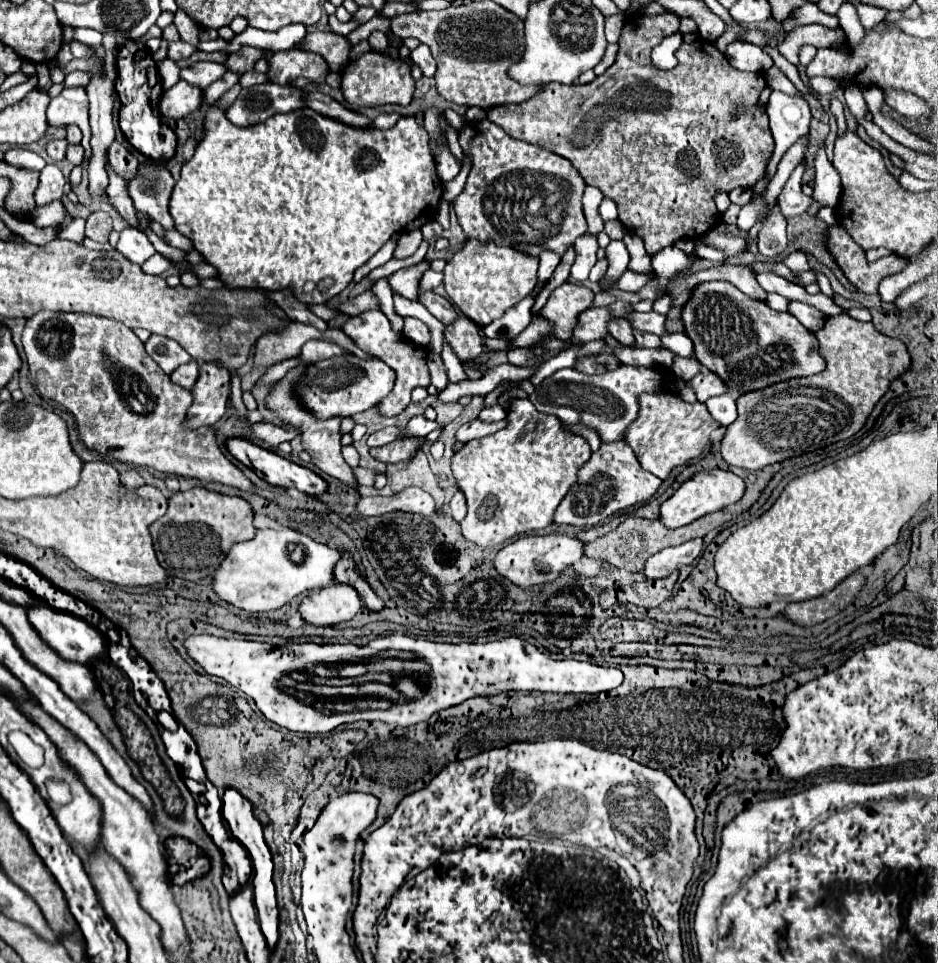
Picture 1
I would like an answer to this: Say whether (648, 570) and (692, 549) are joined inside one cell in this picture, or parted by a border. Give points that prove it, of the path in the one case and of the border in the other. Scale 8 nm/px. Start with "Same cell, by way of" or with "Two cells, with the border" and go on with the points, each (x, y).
Same cell, by way of (668, 555)

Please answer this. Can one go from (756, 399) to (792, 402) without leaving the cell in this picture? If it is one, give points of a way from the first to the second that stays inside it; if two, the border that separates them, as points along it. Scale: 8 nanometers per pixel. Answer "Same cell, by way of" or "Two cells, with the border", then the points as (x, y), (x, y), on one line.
Same cell, by way of (774, 400)

